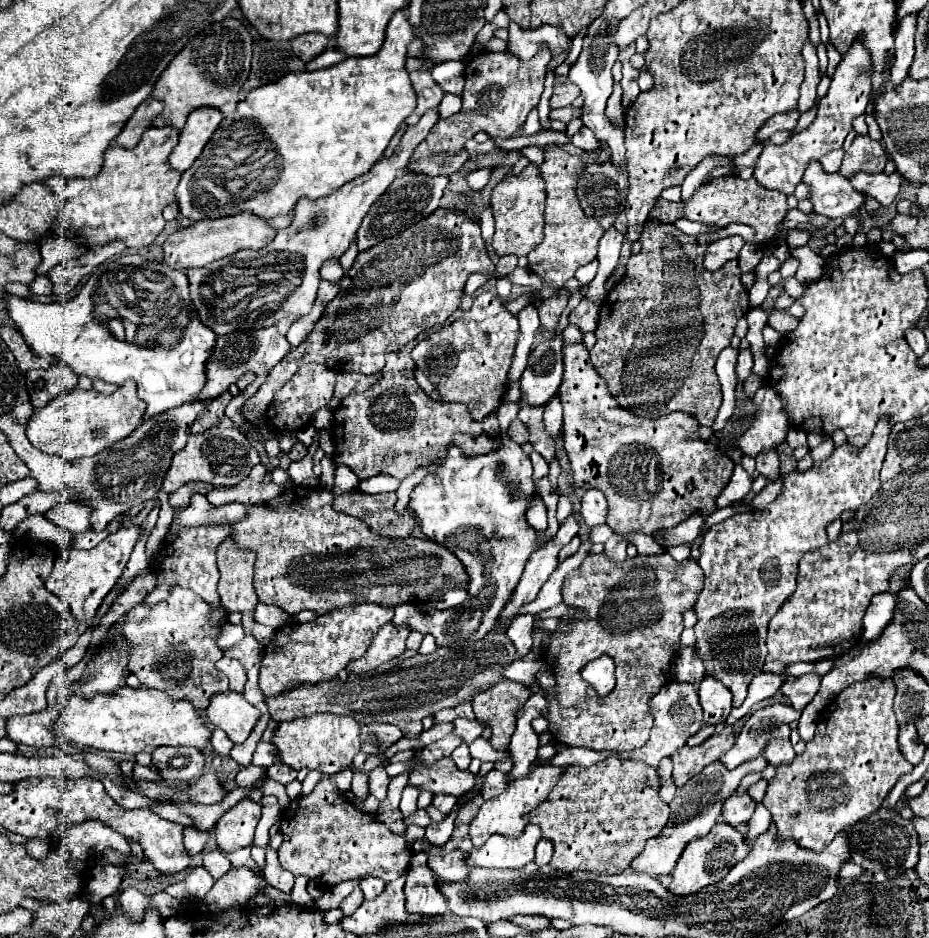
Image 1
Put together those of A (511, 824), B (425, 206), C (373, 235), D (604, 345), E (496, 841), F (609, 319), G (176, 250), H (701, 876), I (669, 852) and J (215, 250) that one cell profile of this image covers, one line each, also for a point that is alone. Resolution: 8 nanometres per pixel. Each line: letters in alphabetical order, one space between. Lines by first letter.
A
B C
D F
E
G J
H
I

